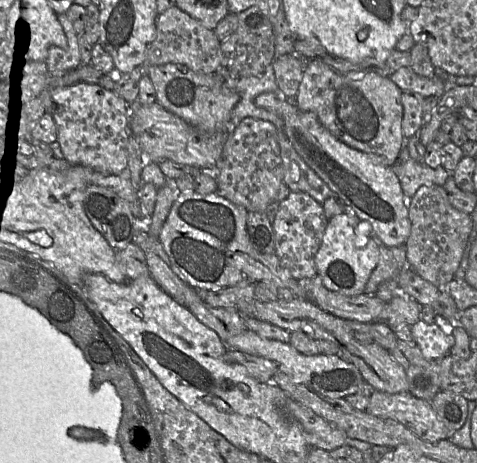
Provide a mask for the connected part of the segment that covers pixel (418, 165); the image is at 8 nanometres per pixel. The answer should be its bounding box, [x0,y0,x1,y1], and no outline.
[393,143,452,198]

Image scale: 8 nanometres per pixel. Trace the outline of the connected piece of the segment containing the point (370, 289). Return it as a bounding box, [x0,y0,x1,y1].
[364,245,407,294]

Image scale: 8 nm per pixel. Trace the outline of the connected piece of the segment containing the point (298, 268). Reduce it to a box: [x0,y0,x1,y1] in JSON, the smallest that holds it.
[273,191,328,278]

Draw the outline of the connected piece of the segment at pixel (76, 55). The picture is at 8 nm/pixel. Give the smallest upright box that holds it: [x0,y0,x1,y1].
[46,13,82,78]

